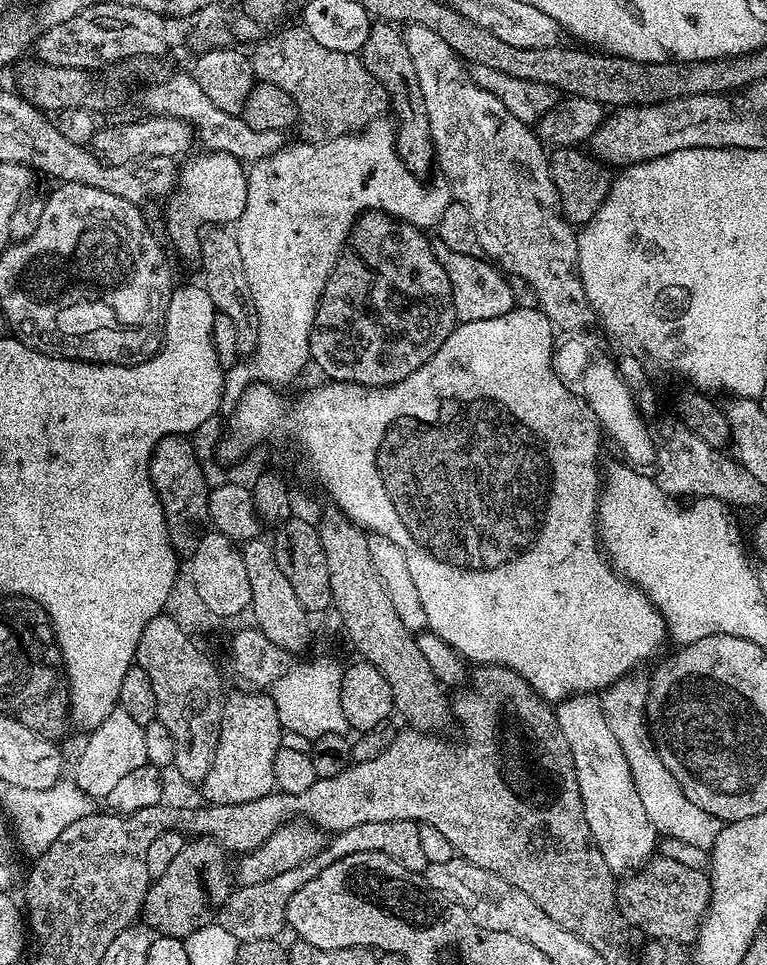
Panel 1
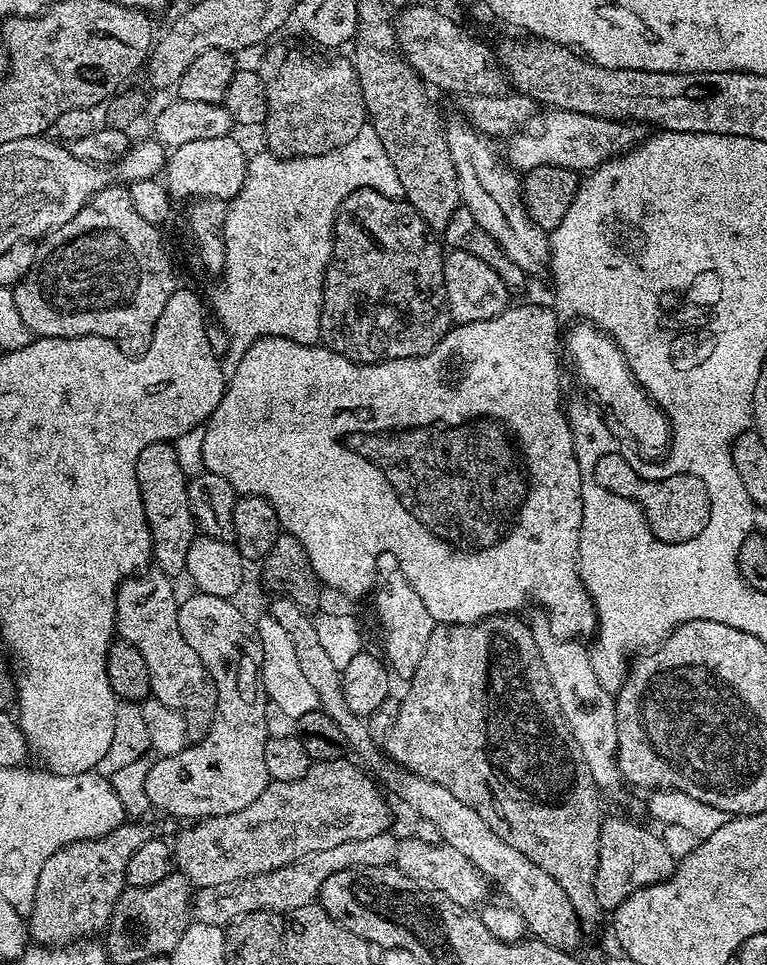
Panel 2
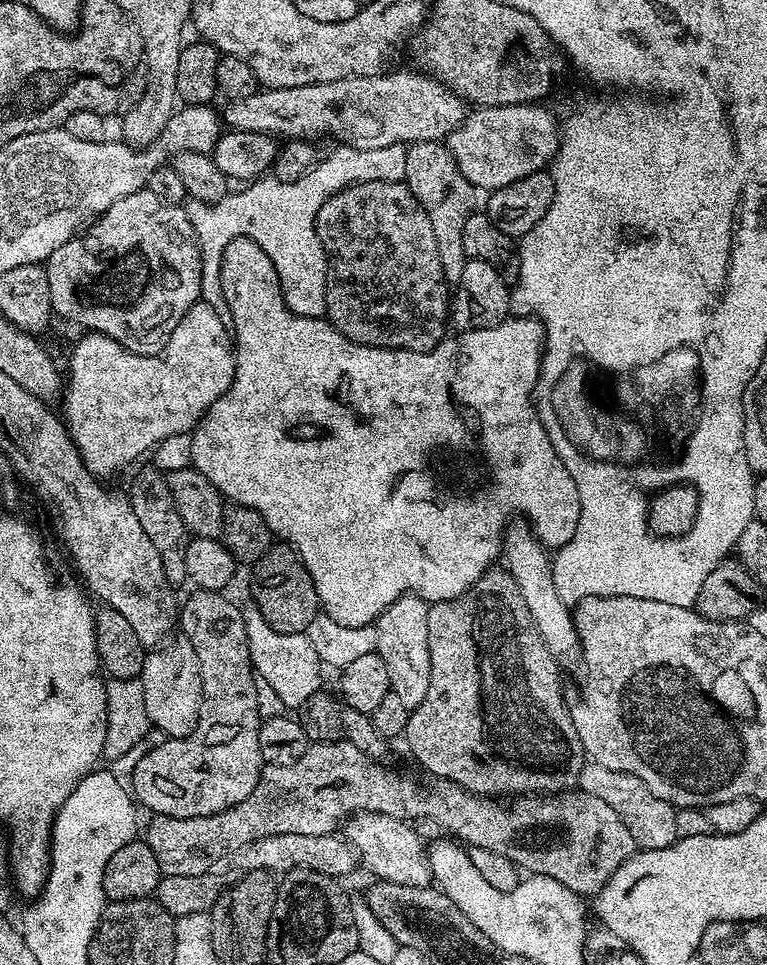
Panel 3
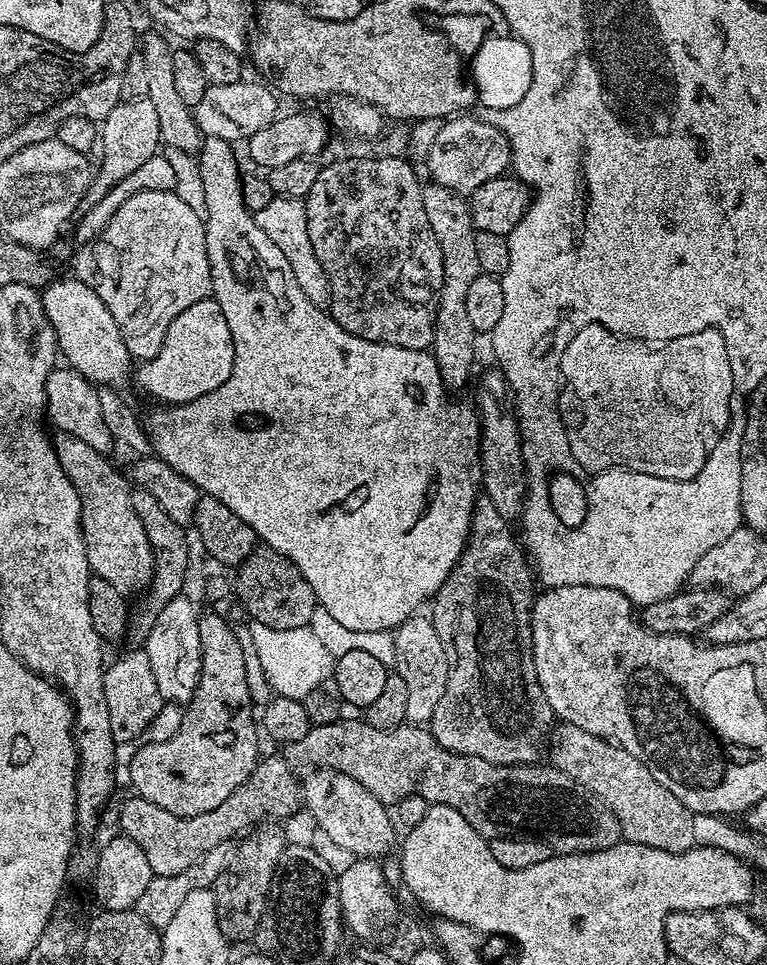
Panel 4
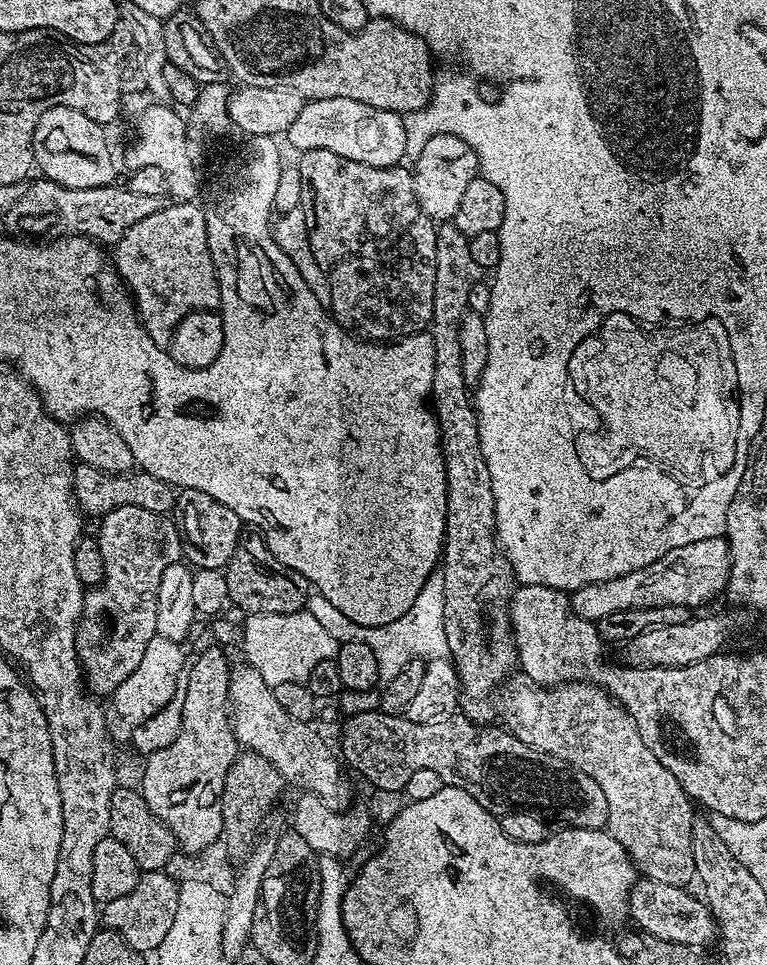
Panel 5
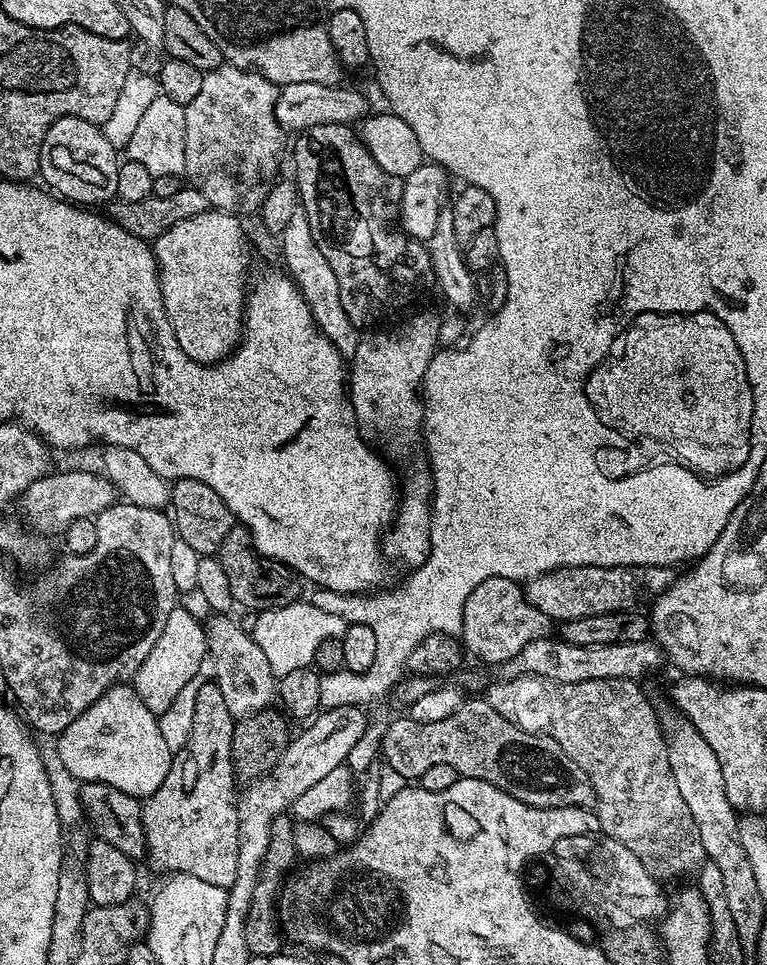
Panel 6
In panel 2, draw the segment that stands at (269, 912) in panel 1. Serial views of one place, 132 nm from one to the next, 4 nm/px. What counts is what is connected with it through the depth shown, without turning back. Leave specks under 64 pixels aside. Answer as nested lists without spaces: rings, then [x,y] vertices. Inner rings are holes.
[[[386,831],[374,834],[374,838],[362,838],[358,842],[342,842],[342,846],[316,852],[313,856],[303,856],[301,860],[282,866],[278,870],[270,870],[266,874],[239,881],[235,886],[199,889],[192,897],[193,921],[227,929],[235,920],[251,912],[290,914],[306,904],[313,903],[319,897],[322,884],[342,870],[395,865],[398,840],[392,835],[391,831]]]

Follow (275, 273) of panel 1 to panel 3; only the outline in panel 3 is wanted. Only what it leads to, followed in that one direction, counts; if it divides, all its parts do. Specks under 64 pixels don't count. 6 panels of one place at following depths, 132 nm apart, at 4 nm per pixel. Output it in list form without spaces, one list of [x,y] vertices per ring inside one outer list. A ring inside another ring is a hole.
[[[402,144],[394,146],[382,146],[378,150],[358,150],[357,148],[333,147],[333,152],[321,158],[316,165],[302,178],[294,182],[282,182],[275,176],[268,174],[263,178],[253,179],[245,183],[241,192],[229,191],[227,195],[216,203],[204,203],[200,200],[189,199],[186,204],[188,221],[192,227],[192,234],[200,245],[200,300],[209,304],[222,318],[222,322],[231,325],[232,315],[228,313],[228,307],[222,303],[220,295],[220,256],[226,250],[230,242],[234,242],[239,236],[254,241],[260,249],[270,258],[274,270],[280,279],[280,289],[284,295],[284,302],[288,309],[296,316],[319,316],[326,313],[326,278],[328,277],[328,261],[324,255],[322,242],[318,242],[316,233],[316,219],[318,210],[322,210],[322,202],[334,194],[338,194],[343,188],[352,184],[359,184],[361,180],[373,180],[374,182],[390,182],[391,180],[403,181],[406,174],[407,147]]]

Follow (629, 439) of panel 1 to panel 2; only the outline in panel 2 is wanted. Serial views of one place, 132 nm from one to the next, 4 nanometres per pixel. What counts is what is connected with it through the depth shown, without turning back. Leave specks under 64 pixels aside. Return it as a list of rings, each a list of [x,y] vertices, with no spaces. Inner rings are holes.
[[[577,321],[564,340],[567,352],[572,356],[574,368],[581,382],[597,397],[594,397],[617,422],[627,430],[626,433],[637,442],[636,448],[647,459],[661,459],[670,448],[671,428],[668,418],[636,382],[629,370],[628,360],[611,336],[601,331],[589,321]],[[611,411],[611,412],[610,412]],[[636,439],[636,440],[635,440]]]

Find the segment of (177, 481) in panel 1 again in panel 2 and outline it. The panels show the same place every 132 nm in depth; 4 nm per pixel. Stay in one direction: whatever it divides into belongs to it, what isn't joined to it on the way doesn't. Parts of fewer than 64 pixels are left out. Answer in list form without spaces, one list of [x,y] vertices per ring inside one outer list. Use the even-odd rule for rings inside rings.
[[[154,442],[146,446],[142,454],[138,454],[136,477],[138,490],[142,494],[142,506],[146,510],[146,522],[152,535],[152,560],[159,571],[173,578],[185,571],[190,544],[198,535],[196,520],[190,510],[189,477],[182,472],[173,445],[168,442]]]

